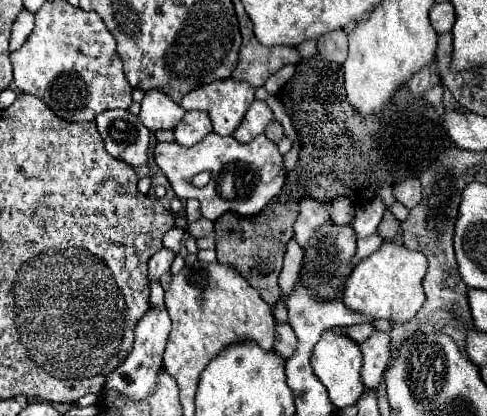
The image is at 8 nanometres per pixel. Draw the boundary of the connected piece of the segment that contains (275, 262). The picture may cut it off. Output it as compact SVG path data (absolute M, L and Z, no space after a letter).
M271 202L265 210L261 210L261 214L249 218L241 218L239 214L223 214L215 220L217 262L235 268L269 304L275 304L281 296L277 278L283 266L285 244L293 238L293 222L297 214L297 202Z

